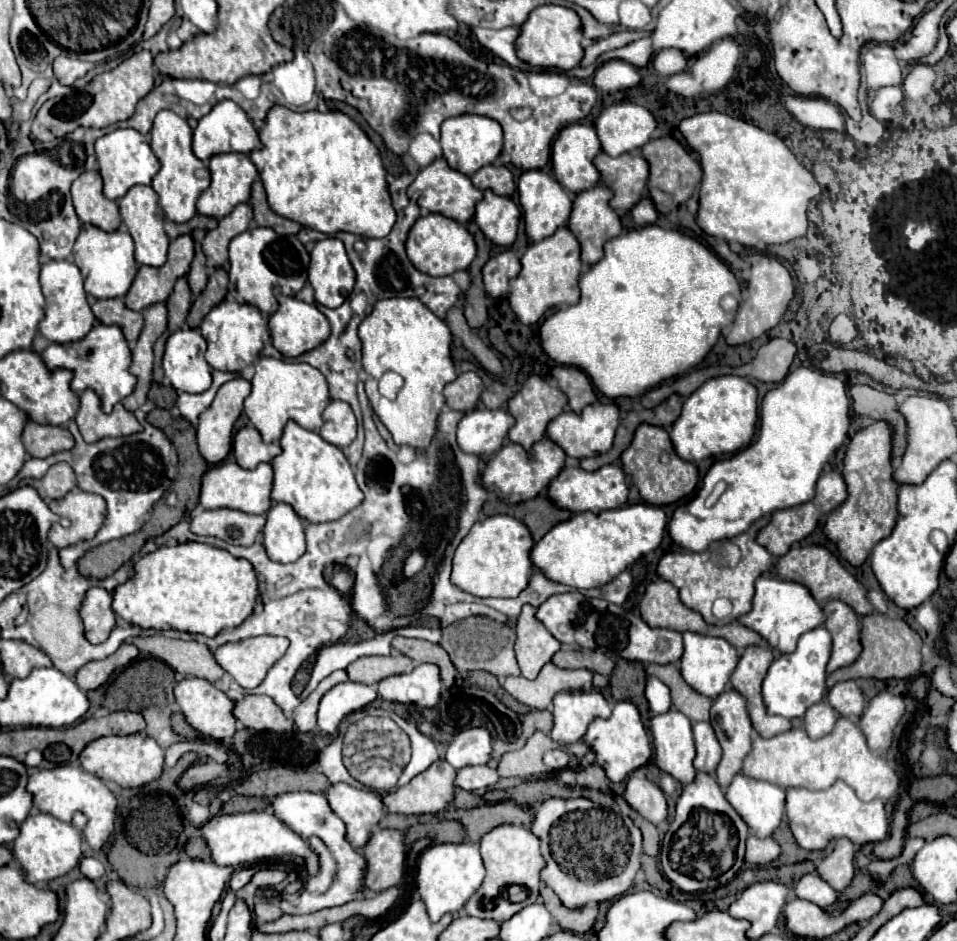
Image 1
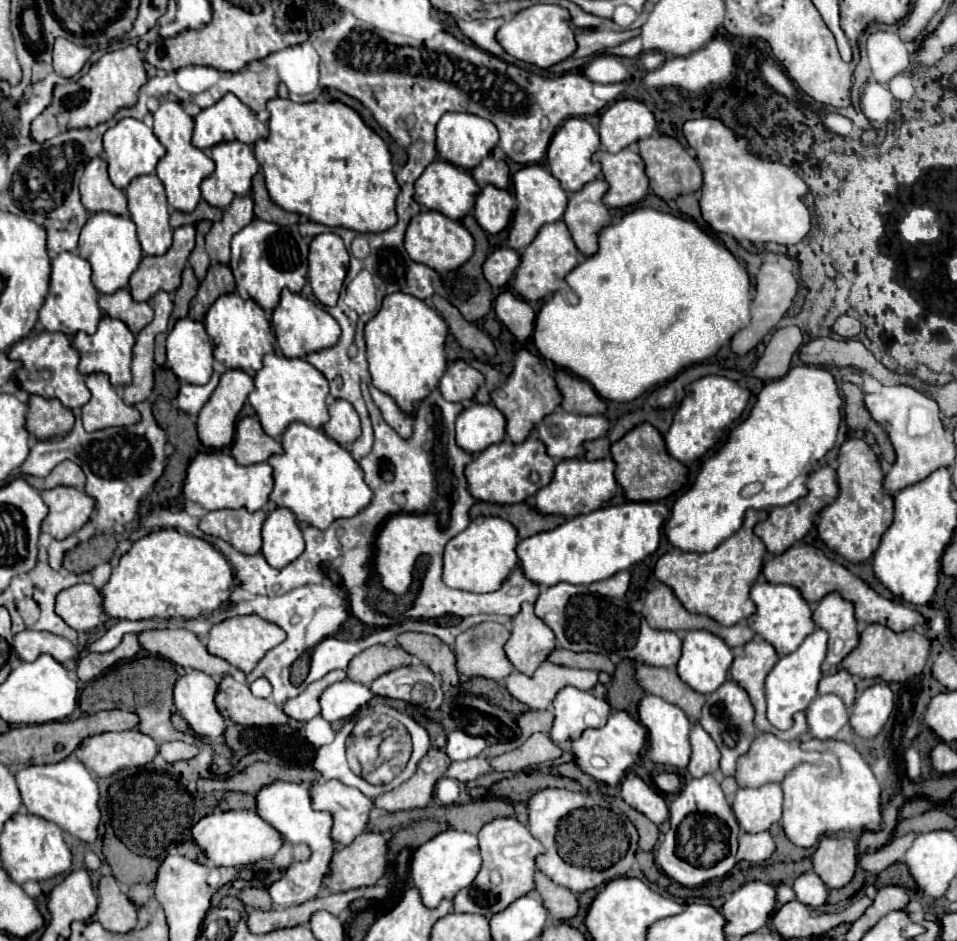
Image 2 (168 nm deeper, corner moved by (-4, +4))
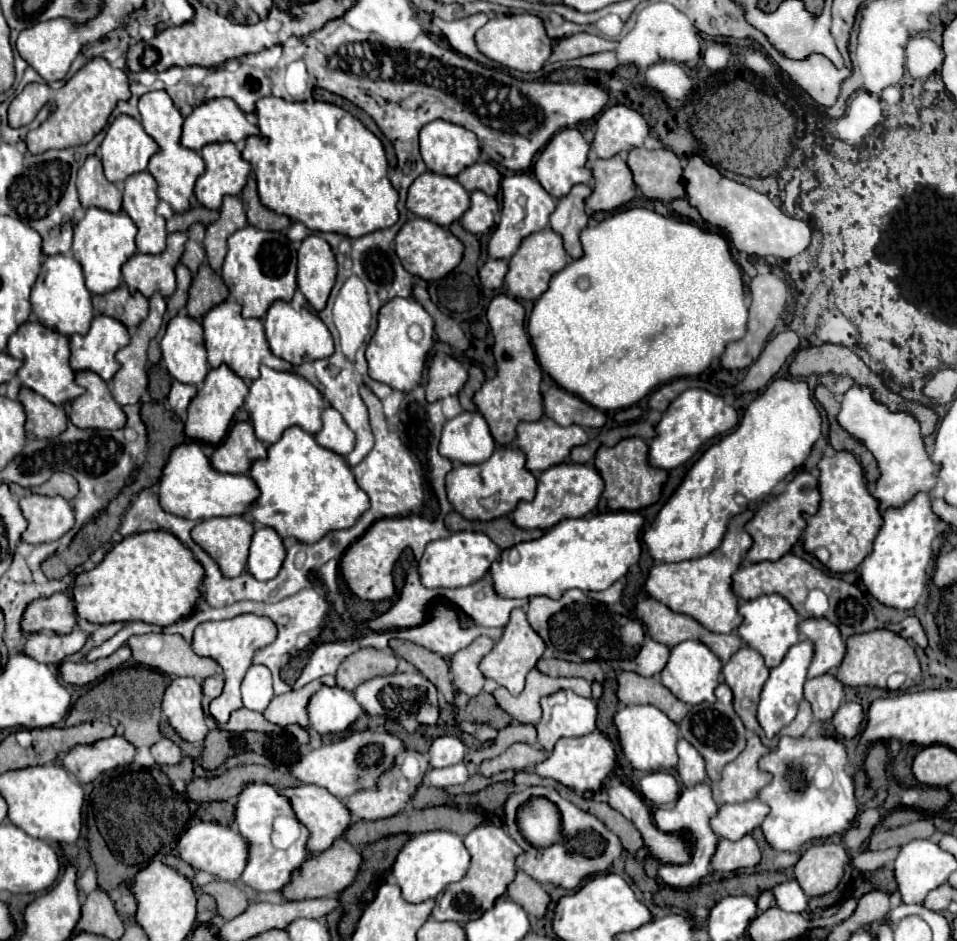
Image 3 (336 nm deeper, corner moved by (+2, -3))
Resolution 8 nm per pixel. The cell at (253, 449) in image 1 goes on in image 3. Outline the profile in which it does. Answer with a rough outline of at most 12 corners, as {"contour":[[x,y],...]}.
{"contour":[[234,423],[216,447],[212,467],[248,473],[266,459],[250,423]]}

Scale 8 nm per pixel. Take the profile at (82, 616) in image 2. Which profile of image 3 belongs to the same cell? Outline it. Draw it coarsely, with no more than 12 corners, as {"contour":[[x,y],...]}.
{"contour":[[66,593],[36,599],[24,613],[24,631],[72,633],[74,599]]}

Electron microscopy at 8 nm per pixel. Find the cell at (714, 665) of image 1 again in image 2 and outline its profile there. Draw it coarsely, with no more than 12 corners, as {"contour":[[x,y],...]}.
{"contour":[[706,630],[684,634],[676,668],[682,682],[712,694],[734,654]]}

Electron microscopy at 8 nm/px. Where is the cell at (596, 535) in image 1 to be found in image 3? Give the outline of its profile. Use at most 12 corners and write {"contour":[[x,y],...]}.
{"contour":[[636,511],[564,519],[502,551],[502,597],[602,591],[642,555]]}

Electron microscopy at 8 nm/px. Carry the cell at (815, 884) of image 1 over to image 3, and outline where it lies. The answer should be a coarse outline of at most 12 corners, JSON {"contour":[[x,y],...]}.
{"contour":[[796,879],[776,885],[774,897],[784,911],[802,913],[808,897]]}

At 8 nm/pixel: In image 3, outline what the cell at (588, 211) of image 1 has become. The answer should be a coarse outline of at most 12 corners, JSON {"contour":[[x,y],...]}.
{"contour":[[574,185],[558,201],[550,227],[572,259],[584,255],[580,231],[588,225],[584,201],[592,189]]}

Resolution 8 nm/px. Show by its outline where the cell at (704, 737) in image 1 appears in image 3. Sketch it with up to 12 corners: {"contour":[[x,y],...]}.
{"contour":[[686,739],[678,741],[684,787],[706,781],[706,761]]}

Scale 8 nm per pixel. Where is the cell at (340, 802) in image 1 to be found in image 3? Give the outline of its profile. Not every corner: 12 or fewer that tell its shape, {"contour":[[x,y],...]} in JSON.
{"contour":[[324,787],[282,789],[310,831],[312,853],[330,849],[352,823]]}

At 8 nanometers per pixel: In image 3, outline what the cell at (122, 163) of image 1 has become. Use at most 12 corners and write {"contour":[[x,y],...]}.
{"contour":[[120,115],[98,149],[104,175],[120,183],[160,147],[140,121]]}

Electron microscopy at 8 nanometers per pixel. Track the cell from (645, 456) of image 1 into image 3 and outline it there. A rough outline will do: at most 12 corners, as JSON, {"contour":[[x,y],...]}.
{"contour":[[640,437],[600,447],[594,465],[614,511],[656,503],[668,479]]}

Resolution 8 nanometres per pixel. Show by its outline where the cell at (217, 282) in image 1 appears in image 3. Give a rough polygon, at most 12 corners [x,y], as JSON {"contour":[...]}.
{"contour":[[204,263],[190,287],[188,317],[200,321],[228,297],[222,277]]}

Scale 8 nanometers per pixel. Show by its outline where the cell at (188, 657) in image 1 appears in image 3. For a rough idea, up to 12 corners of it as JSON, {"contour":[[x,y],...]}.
{"contour":[[182,635],[128,639],[132,657],[176,677],[204,681],[218,663],[194,653]]}

